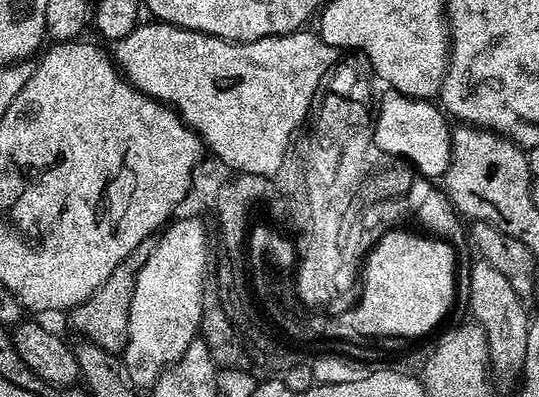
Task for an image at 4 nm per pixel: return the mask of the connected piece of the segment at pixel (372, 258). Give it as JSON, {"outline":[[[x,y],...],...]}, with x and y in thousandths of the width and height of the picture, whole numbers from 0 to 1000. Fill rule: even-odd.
{"outline":[[[729,574],[716,589],[707,589],[698,599],[698,622],[685,627],[679,642],[679,657],[672,670],[672,718],[666,723],[664,738],[668,736],[668,763],[655,776],[653,783],[642,791],[642,821],[647,834],[655,841],[672,841],[677,854],[690,851],[694,846],[746,846],[763,856],[772,856],[777,841],[794,841],[824,798],[831,791],[831,778],[839,771],[839,758],[846,751],[846,650],[848,642],[839,632],[831,612],[807,597],[788,594],[785,587],[770,584],[763,589],[763,577],[757,574]]]}

